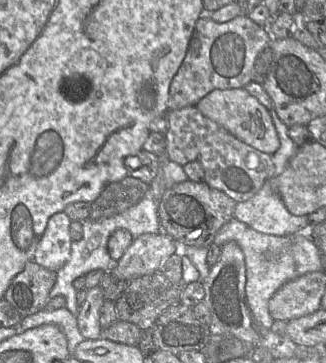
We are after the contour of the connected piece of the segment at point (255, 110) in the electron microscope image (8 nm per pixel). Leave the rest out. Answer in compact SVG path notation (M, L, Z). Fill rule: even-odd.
M243 88L215 89L196 105L198 110L230 134L257 150L272 155L280 147L280 139L270 111Z

